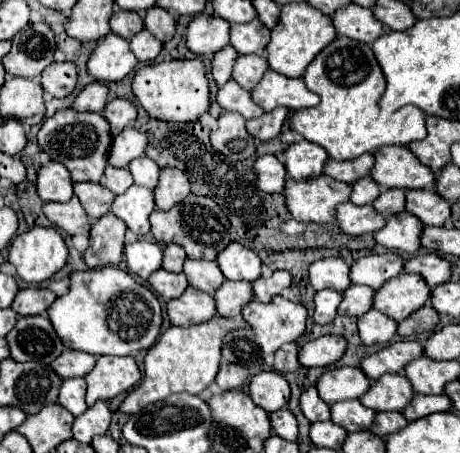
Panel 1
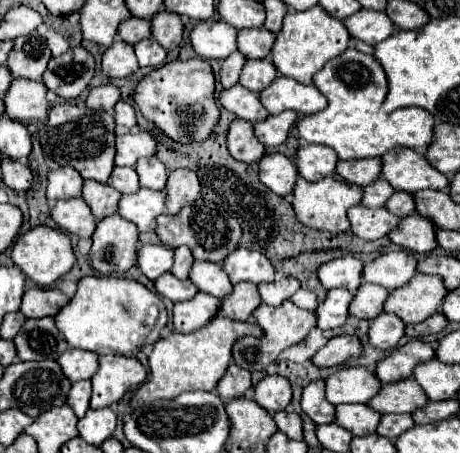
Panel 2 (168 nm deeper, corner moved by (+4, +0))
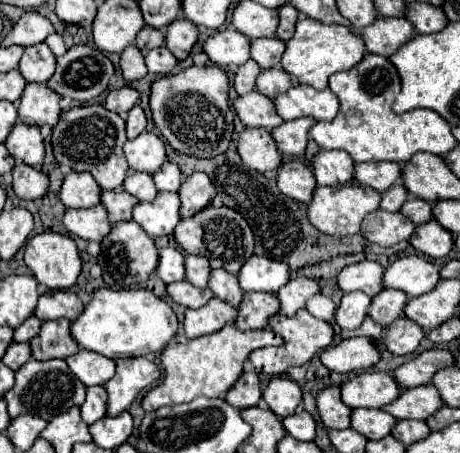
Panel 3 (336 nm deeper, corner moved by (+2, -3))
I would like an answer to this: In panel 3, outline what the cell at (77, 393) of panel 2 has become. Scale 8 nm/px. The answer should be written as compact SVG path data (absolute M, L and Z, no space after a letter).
M90 386L86 392L86 402L82 404L82 418L86 424L94 424L106 416L108 394L104 386Z

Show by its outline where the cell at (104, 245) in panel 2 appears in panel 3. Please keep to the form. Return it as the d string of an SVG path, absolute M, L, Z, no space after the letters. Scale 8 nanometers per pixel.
M128 220L128 222L114 224L112 232L102 240L98 264L104 270L102 278L106 286L110 286L112 290L124 290L124 288L130 288L134 284L148 280L148 276L158 266L158 250L154 246L154 240L134 220Z

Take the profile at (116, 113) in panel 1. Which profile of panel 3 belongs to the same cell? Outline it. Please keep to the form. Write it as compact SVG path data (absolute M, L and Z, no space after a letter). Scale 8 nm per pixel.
M140 106L132 108L132 112L126 120L126 130L128 130L128 140L134 140L136 136L140 136L146 130L146 114Z

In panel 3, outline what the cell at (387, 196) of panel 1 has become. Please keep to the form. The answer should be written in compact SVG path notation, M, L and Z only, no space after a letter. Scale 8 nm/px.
M410 196L408 204L404 204L404 208L400 210L404 216L408 216L414 224L426 224L428 220L432 220L432 204L426 200L420 200L416 196Z

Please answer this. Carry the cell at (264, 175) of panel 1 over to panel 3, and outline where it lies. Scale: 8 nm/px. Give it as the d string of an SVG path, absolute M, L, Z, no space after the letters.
M284 162L276 172L278 188L284 192L284 196L308 204L312 200L312 194L316 190L316 178L310 166L304 162Z

